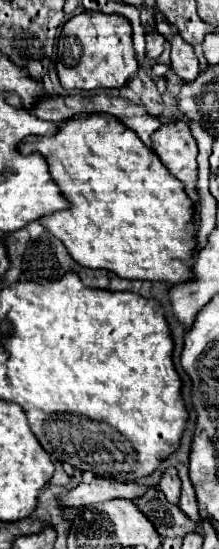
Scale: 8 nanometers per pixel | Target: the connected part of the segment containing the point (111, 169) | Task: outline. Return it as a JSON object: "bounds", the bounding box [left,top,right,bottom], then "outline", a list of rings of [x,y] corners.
{"bounds":[19,114,193,284],"outline":[[[79,114],[57,124],[53,136],[27,136],[19,144],[21,154],[41,154],[47,160],[49,174],[71,204],[65,210],[39,218],[39,224],[59,238],[71,258],[85,268],[105,268],[129,280],[161,280],[167,284],[191,278],[193,248],[191,238],[191,200],[183,184],[161,164],[135,132],[123,128],[121,120],[111,114]]]}

